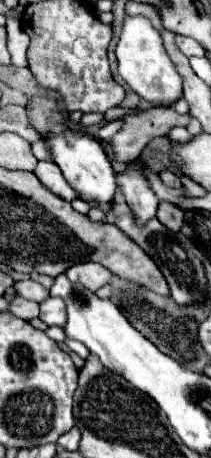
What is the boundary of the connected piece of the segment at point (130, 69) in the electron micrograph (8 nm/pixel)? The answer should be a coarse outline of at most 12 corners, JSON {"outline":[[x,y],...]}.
{"outline":[[126,17],[120,77],[140,99],[172,107],[182,77],[146,17]]}

